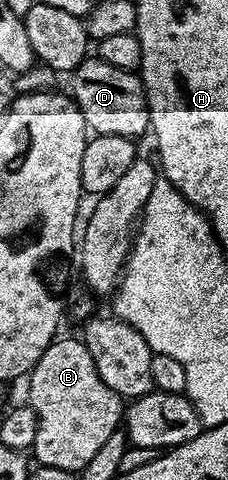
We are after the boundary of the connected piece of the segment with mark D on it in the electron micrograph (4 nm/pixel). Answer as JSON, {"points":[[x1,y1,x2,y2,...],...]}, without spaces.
{"points":[[99,57,83,59,70,73,72,79,71,98,76,100,76,107,82,113,84,124,88,126,89,132,97,135,117,135,135,140,136,135,149,130,148,122,148,96,144,93,144,80,139,74,126,69,117,69,115,65,106,65]]}

